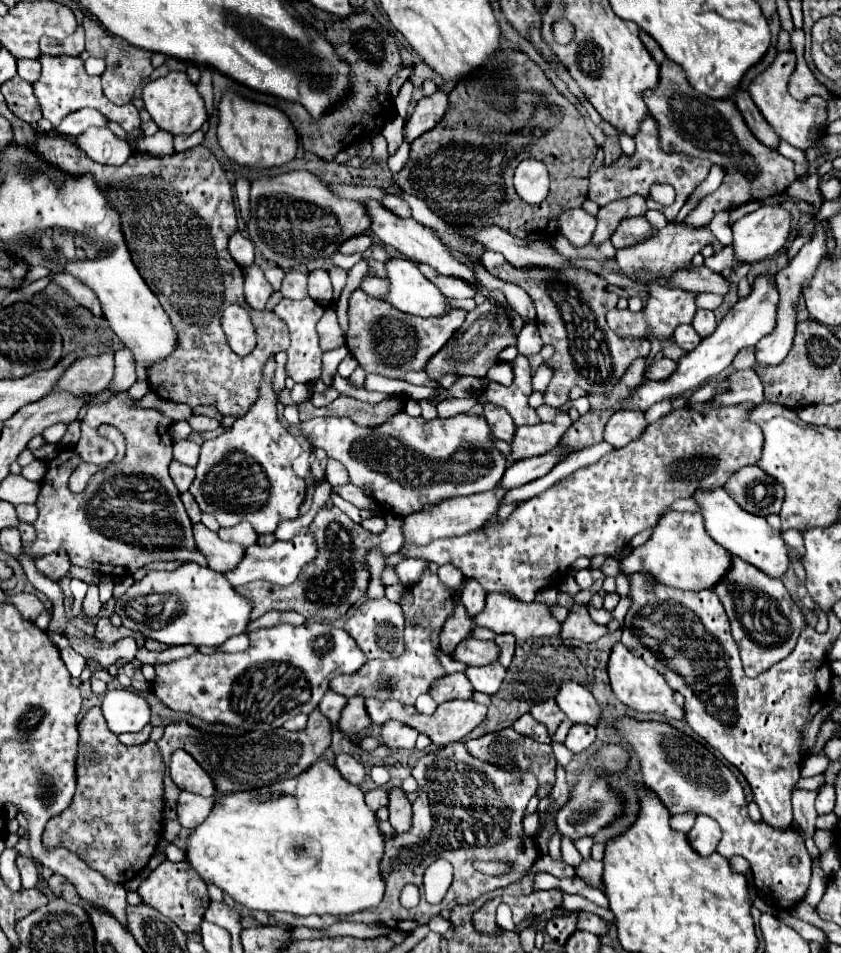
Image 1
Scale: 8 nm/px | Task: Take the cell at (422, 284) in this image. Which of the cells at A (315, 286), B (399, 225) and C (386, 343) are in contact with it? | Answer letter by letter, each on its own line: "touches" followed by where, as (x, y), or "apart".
A: apart
B: touches (411, 259)
C: touches (416, 315)

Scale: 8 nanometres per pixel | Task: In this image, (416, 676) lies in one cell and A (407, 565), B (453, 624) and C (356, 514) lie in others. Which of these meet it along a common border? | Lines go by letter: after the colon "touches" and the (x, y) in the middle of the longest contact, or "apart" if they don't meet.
A: touches (419, 578)
B: touches (443, 623)
C: apart

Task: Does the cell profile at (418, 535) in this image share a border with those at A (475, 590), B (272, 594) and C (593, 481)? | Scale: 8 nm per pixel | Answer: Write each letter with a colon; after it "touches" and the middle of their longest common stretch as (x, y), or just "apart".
A: apart
B: touches (400, 532)
C: touches (442, 538)

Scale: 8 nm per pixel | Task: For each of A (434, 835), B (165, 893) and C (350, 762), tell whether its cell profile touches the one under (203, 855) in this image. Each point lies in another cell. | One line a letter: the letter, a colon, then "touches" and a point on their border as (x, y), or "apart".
A: touches (356, 911)
B: touches (195, 873)
C: touches (345, 777)

